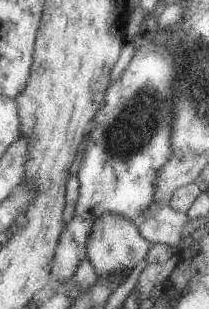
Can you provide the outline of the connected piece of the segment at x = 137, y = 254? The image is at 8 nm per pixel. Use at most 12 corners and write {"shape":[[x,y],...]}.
{"shape":[[96,218],[87,259],[98,278],[128,275],[152,243],[138,221]]}

